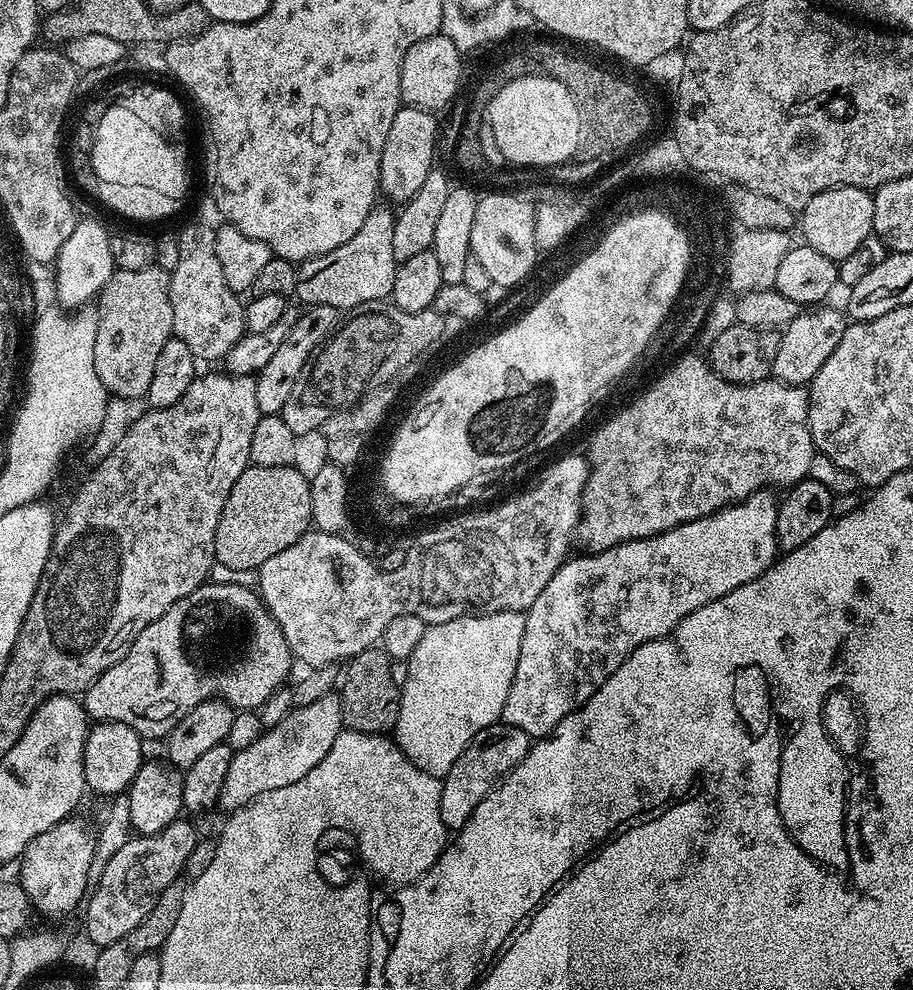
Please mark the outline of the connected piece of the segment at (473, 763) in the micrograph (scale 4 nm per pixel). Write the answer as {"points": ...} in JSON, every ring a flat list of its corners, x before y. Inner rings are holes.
{"points":[[503,722,486,726,486,730,474,734,466,750,458,754,458,762,454,762,454,766,450,766,450,770,442,778,440,809,445,829,458,830,466,826,478,802,486,798,486,794,492,791,497,781,523,762,529,747,530,738,525,732]]}

